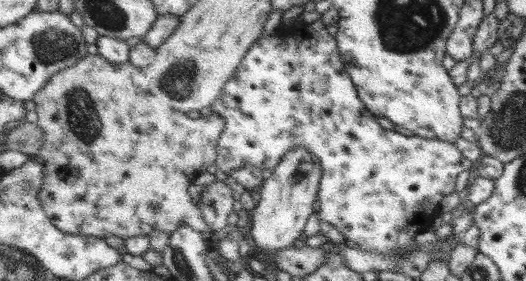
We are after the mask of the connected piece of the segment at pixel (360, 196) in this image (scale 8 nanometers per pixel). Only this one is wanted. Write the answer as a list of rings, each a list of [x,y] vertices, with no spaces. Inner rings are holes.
[[[304,21],[292,23],[288,27],[278,27],[272,35],[262,35],[258,39],[258,43],[254,43],[250,47],[250,51],[244,55],[236,75],[230,79],[230,83],[226,83],[226,89],[222,93],[222,97],[212,105],[212,111],[220,117],[226,119],[226,131],[222,133],[220,145],[218,145],[218,161],[214,163],[224,175],[234,177],[236,171],[244,169],[244,167],[254,167],[258,171],[272,171],[278,167],[278,163],[282,161],[282,157],[294,149],[304,149],[310,155],[314,155],[318,159],[318,167],[320,167],[320,183],[318,183],[318,219],[330,223],[332,227],[338,229],[338,233],[346,239],[346,247],[356,247],[362,251],[378,251],[378,253],[392,253],[396,251],[394,247],[410,247],[414,243],[414,235],[418,231],[424,231],[432,219],[436,217],[436,213],[440,211],[440,199],[448,193],[454,191],[454,179],[462,173],[462,171],[470,171],[472,169],[472,161],[466,159],[458,147],[454,143],[446,143],[446,141],[438,141],[438,139],[424,139],[424,137],[404,137],[396,131],[386,131],[378,125],[378,117],[374,113],[370,113],[364,103],[358,99],[358,93],[354,89],[354,83],[350,81],[350,77],[344,73],[344,63],[340,61],[340,53],[336,47],[334,37],[328,35],[326,27],[320,21],[314,21],[312,25],[306,25]]]

